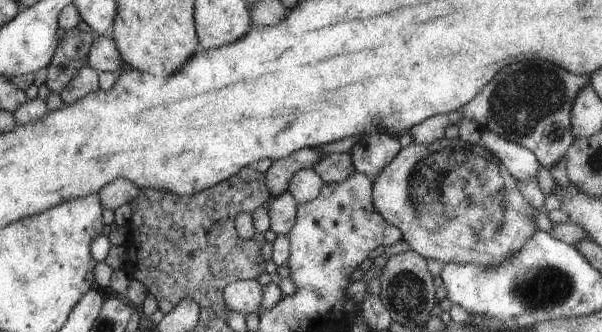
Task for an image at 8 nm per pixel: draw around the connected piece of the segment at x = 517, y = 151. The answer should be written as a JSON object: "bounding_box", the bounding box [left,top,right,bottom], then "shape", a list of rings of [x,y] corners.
{"bounding_box":[480,127,541,181],"shape":[[[484,127],[481,128],[480,143],[495,154],[518,181],[537,178],[541,163],[529,148],[521,146],[516,141],[505,140],[503,136]]]}

